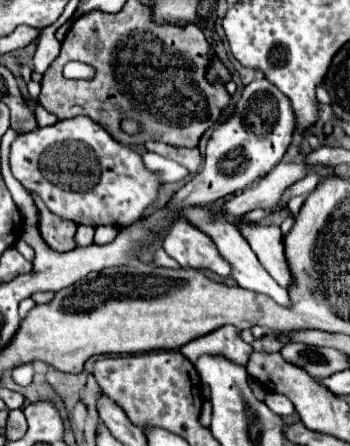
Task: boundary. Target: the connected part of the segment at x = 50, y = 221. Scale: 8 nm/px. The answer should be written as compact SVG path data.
M34 195L34 201L40 209L40 235L42 239L48 243L50 249L54 251L70 251L74 249L74 233L76 233L76 225L72 221L66 221L54 213L50 213L50 209L46 209L46 205Z

